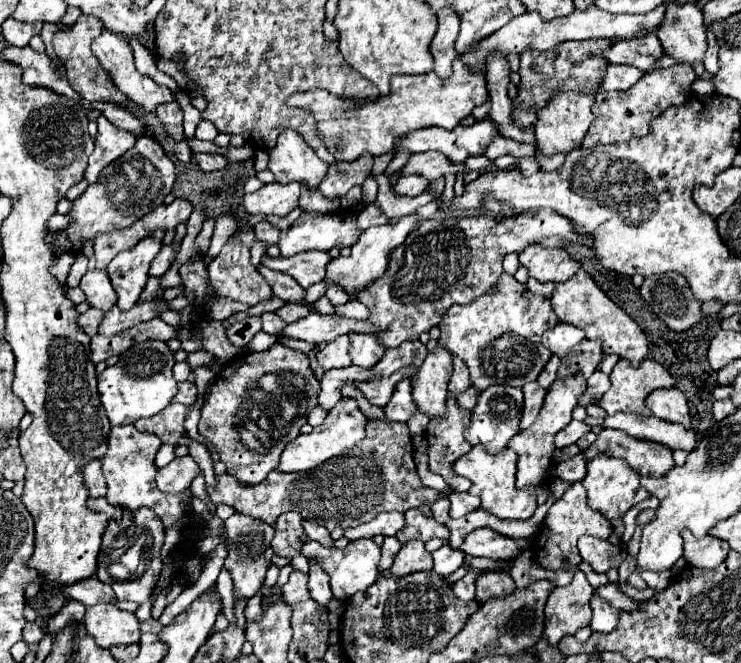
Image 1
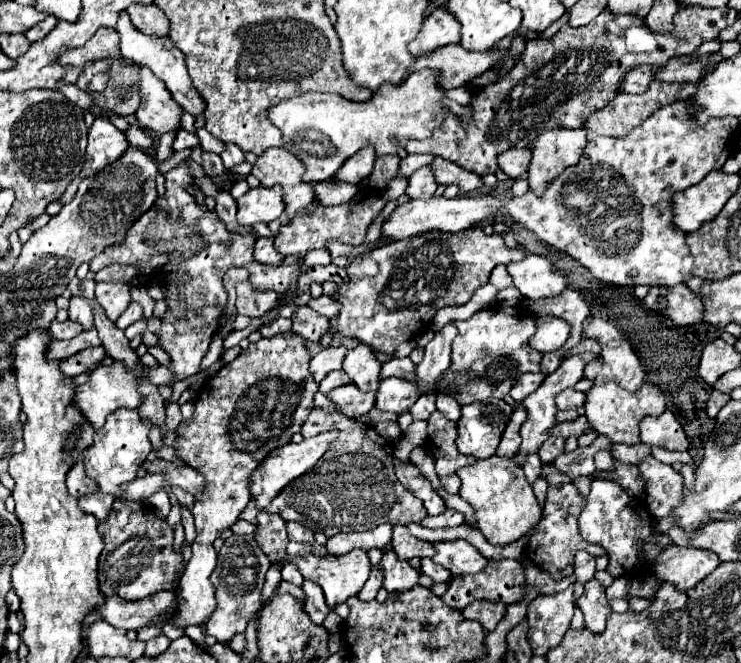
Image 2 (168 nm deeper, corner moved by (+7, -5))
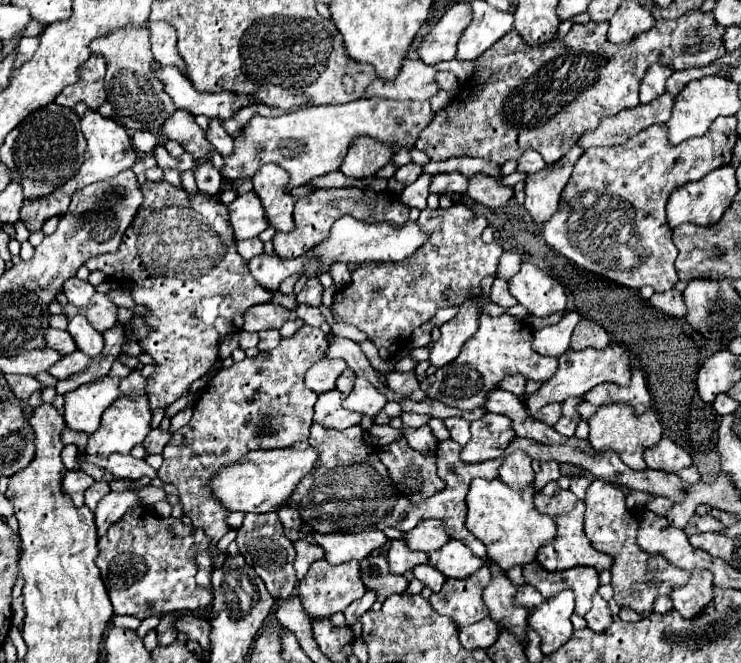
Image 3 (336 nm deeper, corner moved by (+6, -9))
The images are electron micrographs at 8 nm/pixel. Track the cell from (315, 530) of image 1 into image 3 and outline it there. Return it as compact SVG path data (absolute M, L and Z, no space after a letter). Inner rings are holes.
M283 505L281 511L277 511L277 515L279 515L279 519L281 519L281 523L283 523L285 529L295 529L295 531L299 531L299 529L303 527L303 521L301 521L301 517L297 515L297 511L293 511L293 509L287 507L287 505Z

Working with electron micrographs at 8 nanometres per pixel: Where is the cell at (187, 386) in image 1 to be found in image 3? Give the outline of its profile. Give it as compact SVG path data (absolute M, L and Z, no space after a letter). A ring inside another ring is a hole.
M157 427L157 429L153 429L153 431L145 437L143 447L145 447L151 455L153 455L153 453L161 453L163 447L165 447L165 443L167 443L171 437L173 437L173 433L171 433L169 429Z

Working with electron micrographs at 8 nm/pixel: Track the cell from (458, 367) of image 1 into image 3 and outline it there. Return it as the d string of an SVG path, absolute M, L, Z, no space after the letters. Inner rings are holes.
M447 417L445 425L447 425L449 433L451 433L451 439L457 441L459 445L465 445L471 439L469 421L467 419L463 419L463 417Z

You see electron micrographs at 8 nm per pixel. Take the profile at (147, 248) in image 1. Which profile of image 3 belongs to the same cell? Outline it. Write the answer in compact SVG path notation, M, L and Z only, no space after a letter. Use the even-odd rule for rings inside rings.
M105 293L93 295L93 299L91 299L89 307L85 307L85 311L81 311L79 307L73 307L73 305L65 305L67 317L75 315L75 313L85 313L89 323L101 333L111 329L117 323L117 311L119 311L119 307Z

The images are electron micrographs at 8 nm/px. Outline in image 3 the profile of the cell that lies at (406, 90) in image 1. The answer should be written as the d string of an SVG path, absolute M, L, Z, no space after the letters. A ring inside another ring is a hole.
M365 97L345 105L305 107L279 117L253 115L243 135L235 137L235 151L231 157L225 157L221 175L227 179L251 179L261 165L277 163L289 171L289 189L293 189L315 177L337 171L349 145L359 135L369 135L395 151L403 147L411 149L431 119L433 109L429 101L385 101L379 97Z

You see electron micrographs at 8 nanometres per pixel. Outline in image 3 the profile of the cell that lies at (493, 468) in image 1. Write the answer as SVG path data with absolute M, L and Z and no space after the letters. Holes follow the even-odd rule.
M473 479L467 493L467 527L469 531L487 547L487 557L495 561L501 569L513 565L531 563L537 555L537 549L557 531L557 523L549 515L541 515L533 507L533 485L523 489L511 489L501 479Z

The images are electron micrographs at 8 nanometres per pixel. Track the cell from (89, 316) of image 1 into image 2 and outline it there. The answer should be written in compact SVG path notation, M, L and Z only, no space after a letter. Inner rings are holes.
M52 321L50 329L52 329L54 339L74 339L82 331L82 327L78 323L74 323L74 321L64 321L64 323Z

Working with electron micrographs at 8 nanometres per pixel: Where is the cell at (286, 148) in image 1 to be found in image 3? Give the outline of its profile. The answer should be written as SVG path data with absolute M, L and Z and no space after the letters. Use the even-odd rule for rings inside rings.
M269 163L261 167L253 177L253 191L263 201L271 227L283 233L295 227L293 225L295 197L285 189L287 183L289 183L289 173L277 163Z

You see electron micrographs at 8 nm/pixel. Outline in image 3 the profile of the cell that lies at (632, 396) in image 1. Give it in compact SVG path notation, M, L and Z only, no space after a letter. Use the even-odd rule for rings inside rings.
M607 403L597 409L597 413L589 419L589 443L593 449L613 449L619 453L625 465L635 467L635 469L645 469L643 461L643 451L645 447L651 447L663 437L663 425L657 417L657 413L649 407L645 413L637 415L635 409L629 403Z

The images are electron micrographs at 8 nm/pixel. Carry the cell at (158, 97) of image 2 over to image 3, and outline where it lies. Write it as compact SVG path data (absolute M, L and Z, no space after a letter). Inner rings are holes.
M173 111L161 125L161 133L165 139L173 139L185 147L185 151L193 153L195 161L207 161L211 145L205 139L203 129L195 123L195 117L189 111Z

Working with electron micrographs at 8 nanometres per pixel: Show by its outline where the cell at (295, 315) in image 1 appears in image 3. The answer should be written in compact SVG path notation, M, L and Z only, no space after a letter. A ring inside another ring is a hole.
M263 329L263 331L259 331L259 345L257 345L257 349L259 351L273 349L273 347L279 345L279 341L281 341L279 329Z

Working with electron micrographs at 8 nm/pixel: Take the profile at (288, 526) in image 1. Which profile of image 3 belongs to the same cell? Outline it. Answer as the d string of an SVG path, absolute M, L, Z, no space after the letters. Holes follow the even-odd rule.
M277 513L245 515L243 525L237 529L237 539L235 541L237 541L239 553L245 555L245 561L249 565L253 565L253 569L257 571L257 575L265 581L267 591L275 599L287 599L293 593L295 585L297 585L295 569L293 569L295 549L293 549L293 543L285 537Z

